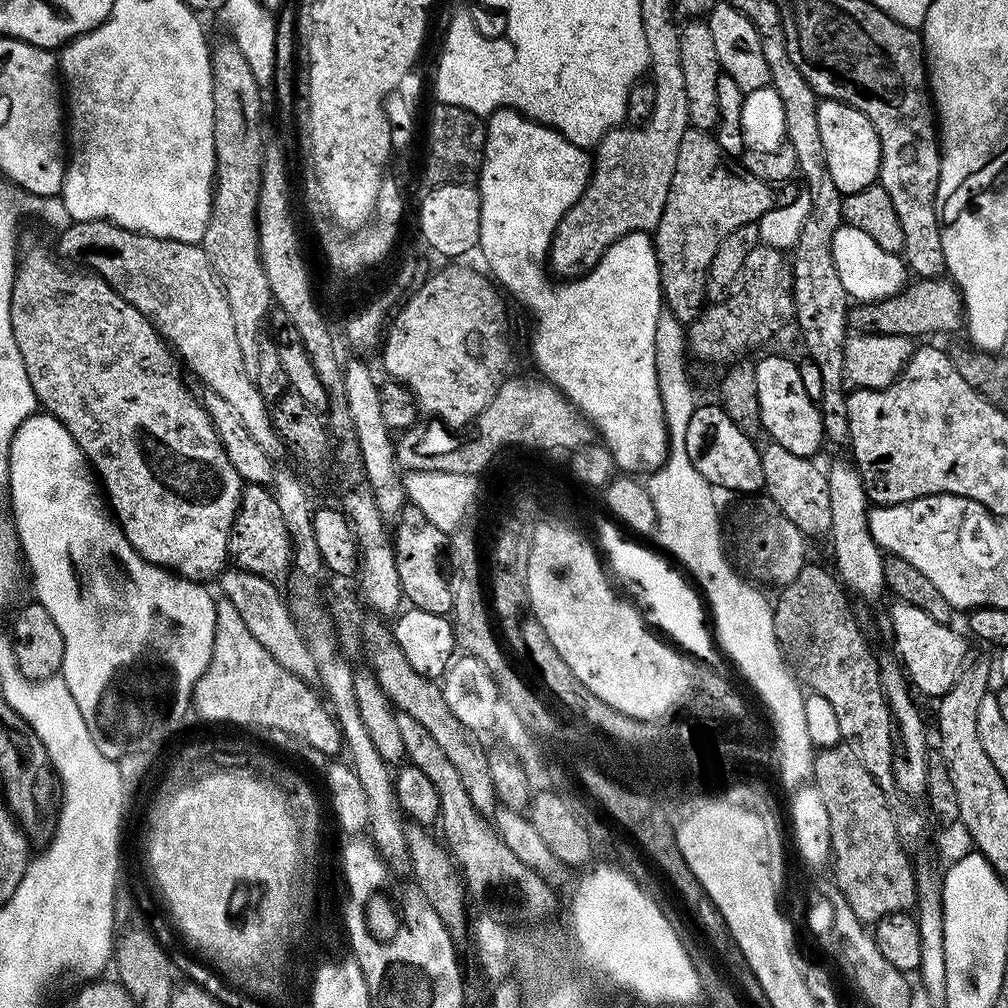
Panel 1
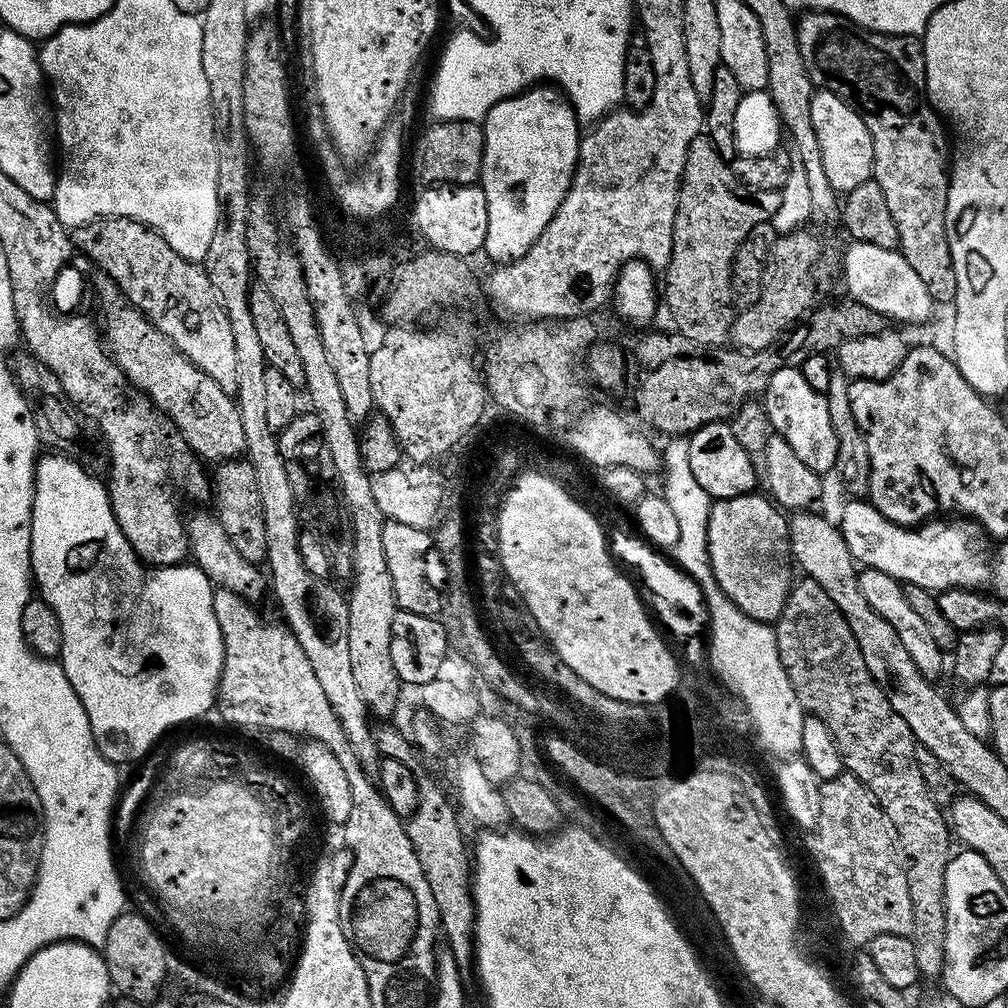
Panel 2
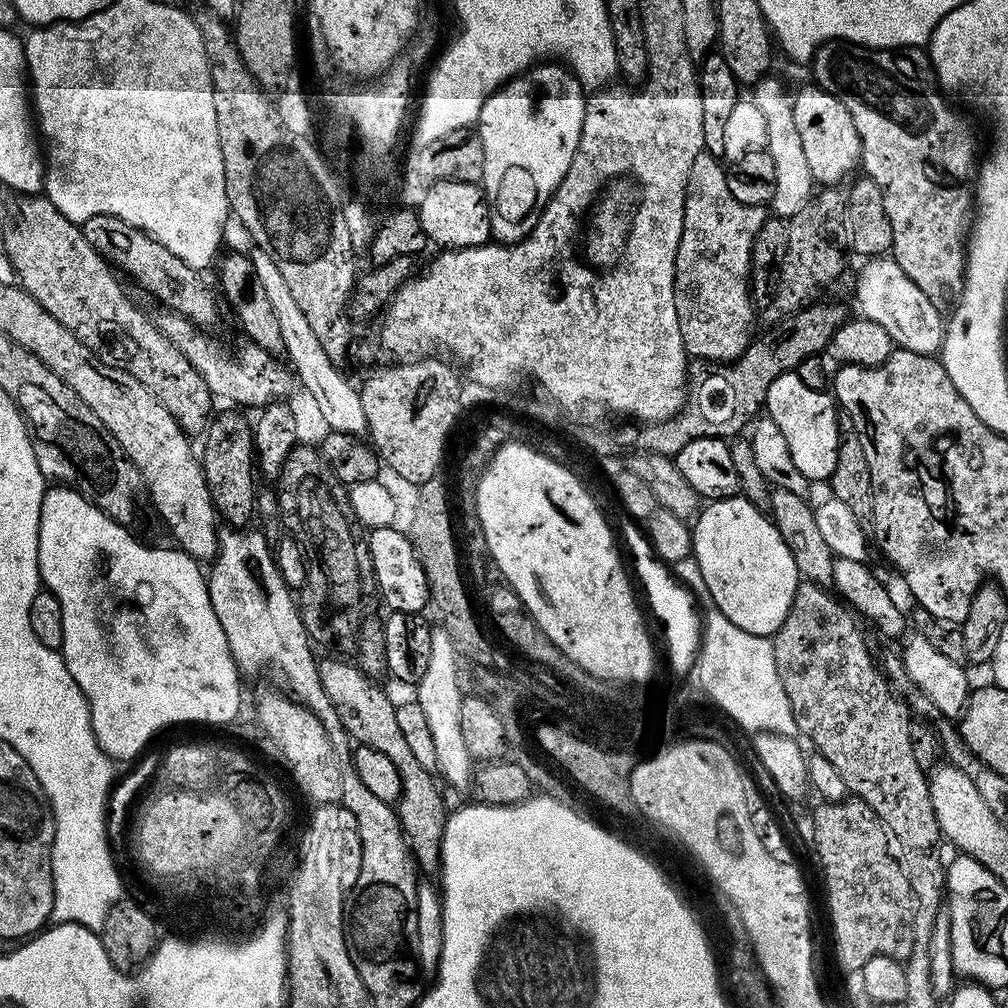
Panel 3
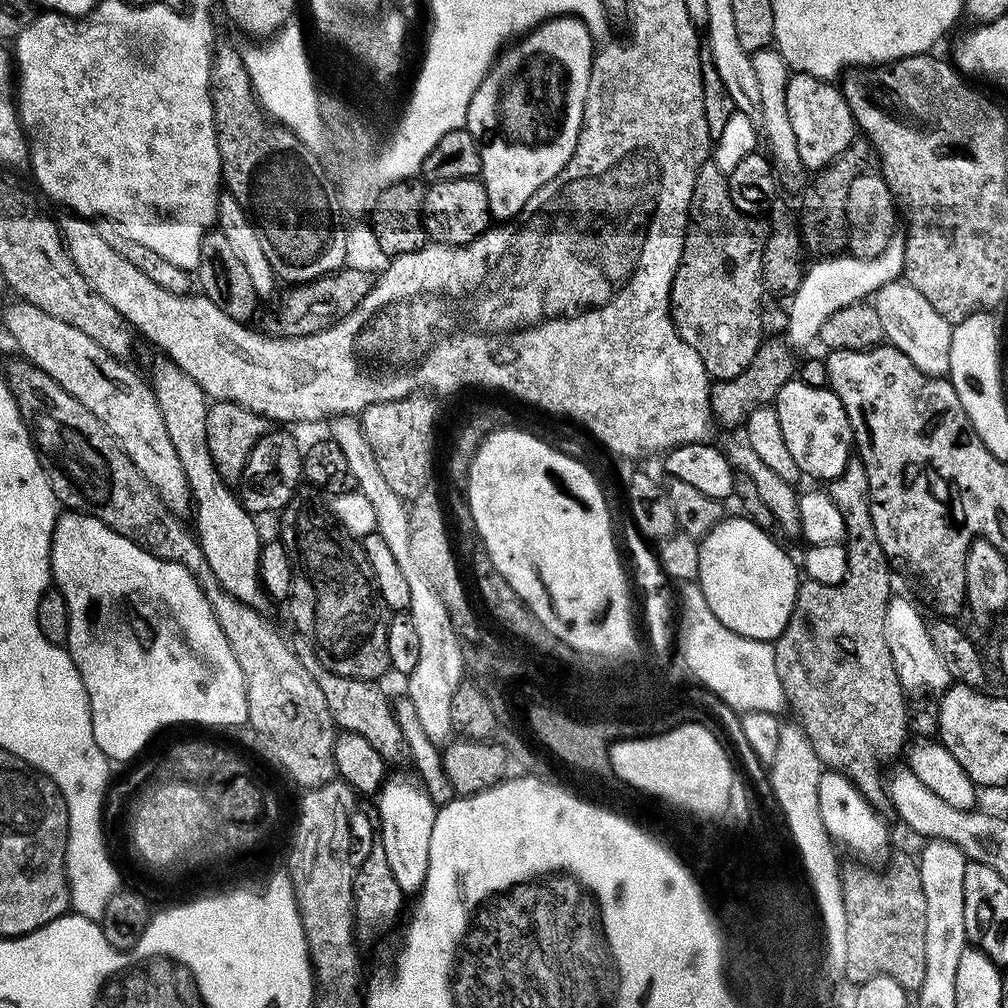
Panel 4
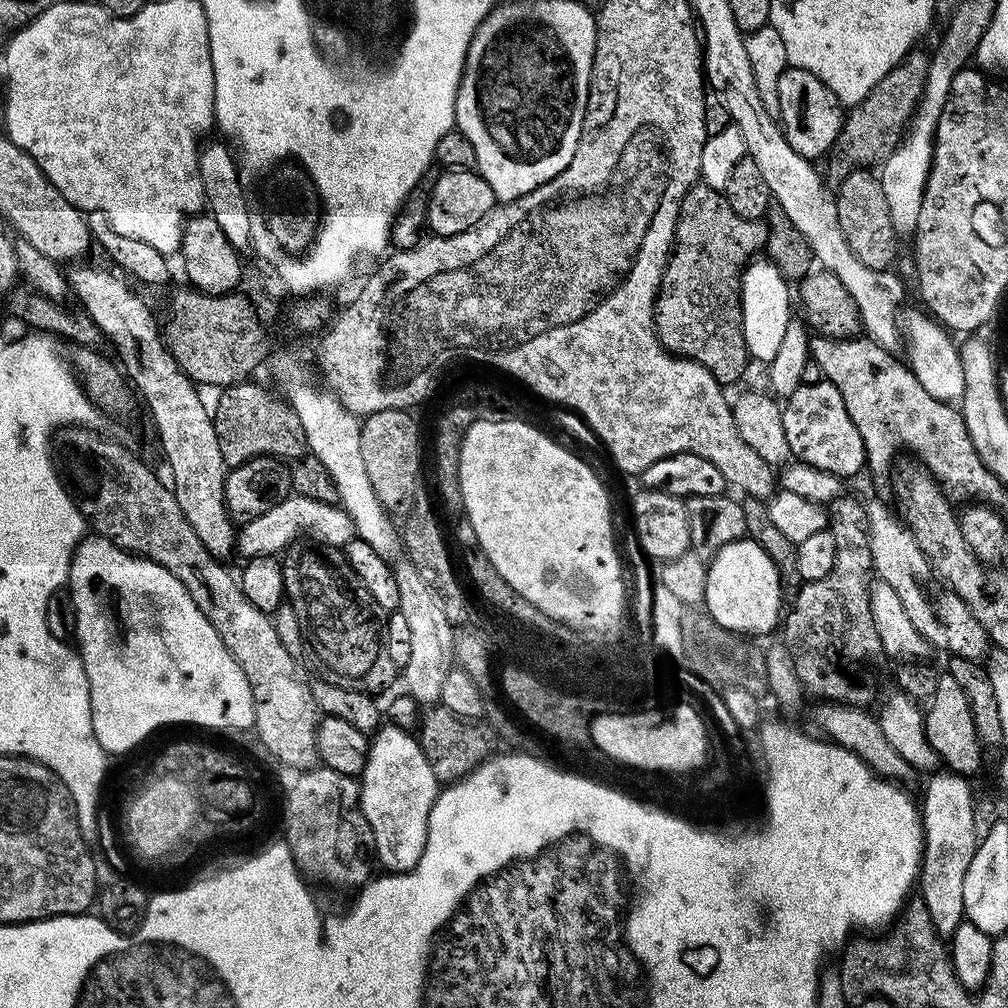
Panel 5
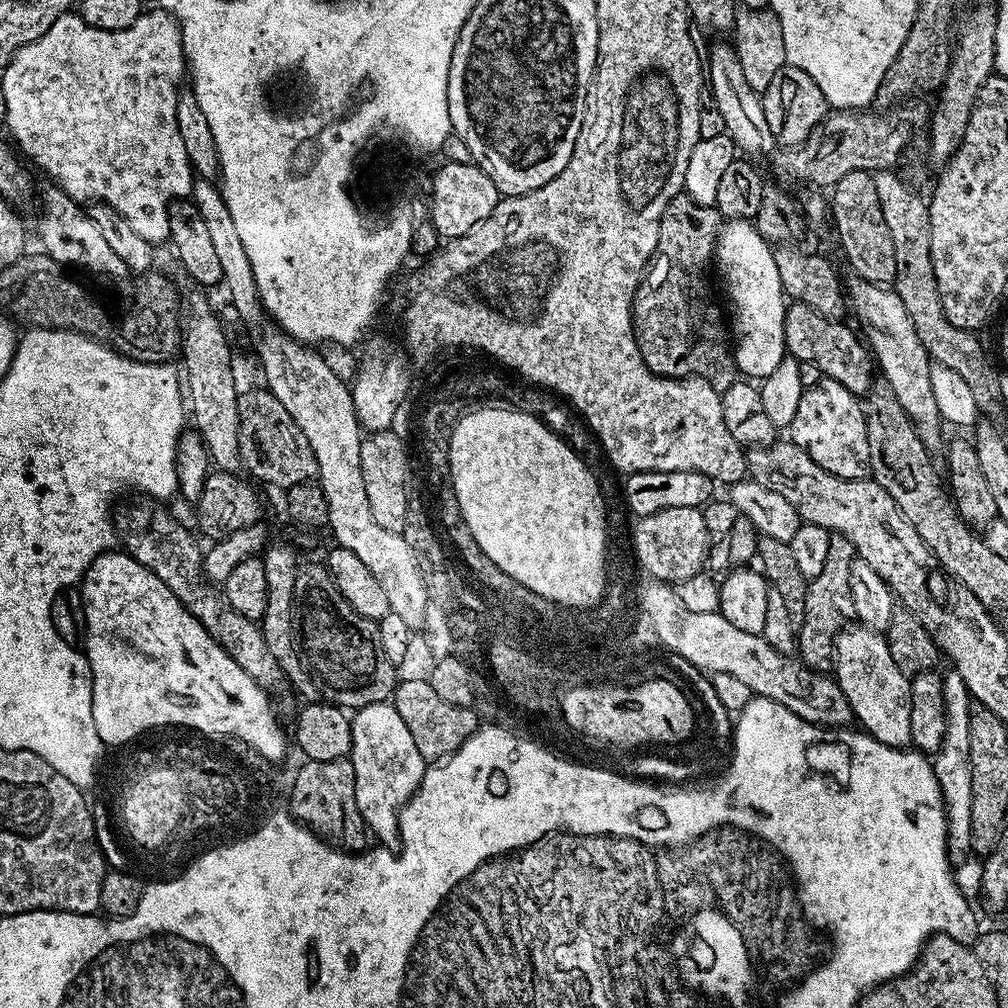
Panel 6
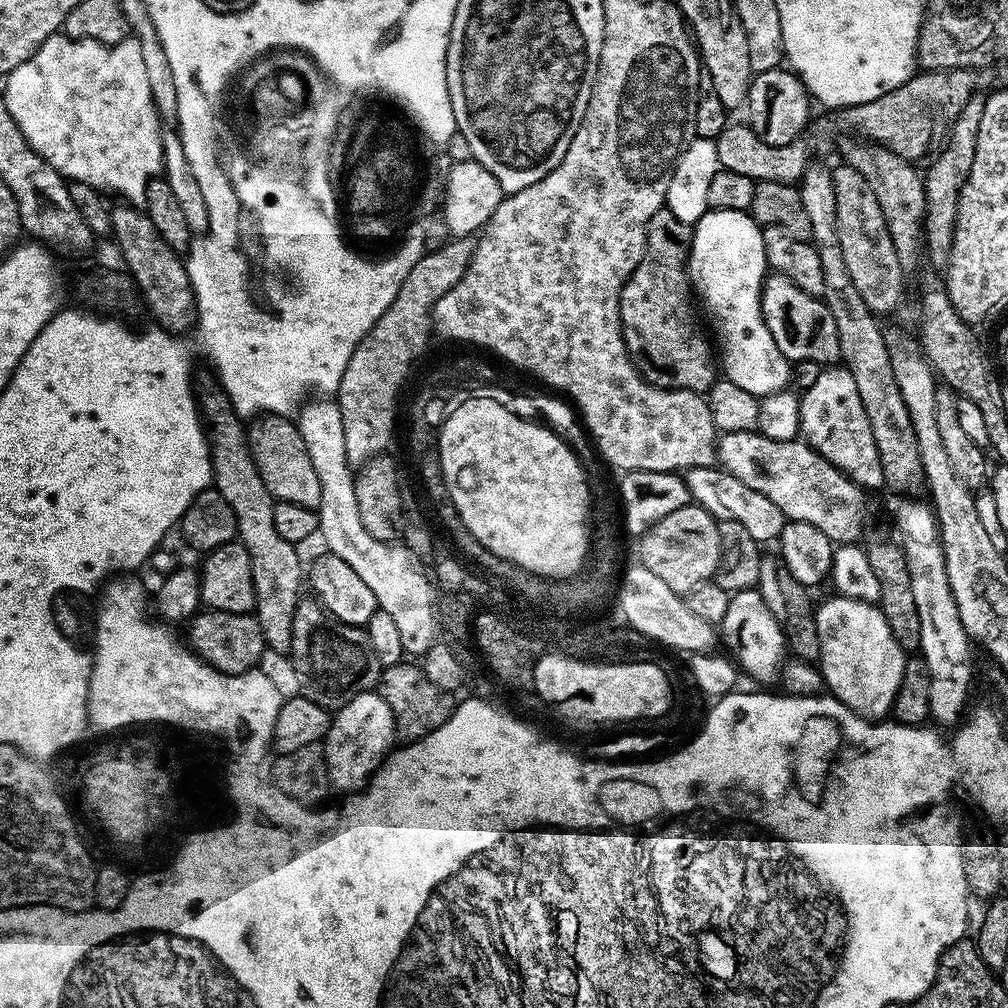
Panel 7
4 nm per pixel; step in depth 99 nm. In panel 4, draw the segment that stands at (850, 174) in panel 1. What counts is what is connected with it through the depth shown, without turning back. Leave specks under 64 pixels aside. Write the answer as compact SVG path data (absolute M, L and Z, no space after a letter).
M792 72L789 75L786 86L786 111L790 114L794 139L798 142L798 158L805 169L807 167L808 170L825 168L830 161L838 158L838 154L842 154L842 150L846 150L846 146L850 146L853 140L857 139L856 120L852 116L852 111L846 102L843 91L835 83L822 78L814 78L814 74Z

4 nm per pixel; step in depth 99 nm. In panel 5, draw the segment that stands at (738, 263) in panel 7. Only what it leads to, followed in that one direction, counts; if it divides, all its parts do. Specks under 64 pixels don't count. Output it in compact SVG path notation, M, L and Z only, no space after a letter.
M767 258L753 259L744 269L744 277L740 280L740 309L748 355L753 361L771 362L774 354L778 354L786 326L794 316L792 304L788 301L788 288L789 281Z

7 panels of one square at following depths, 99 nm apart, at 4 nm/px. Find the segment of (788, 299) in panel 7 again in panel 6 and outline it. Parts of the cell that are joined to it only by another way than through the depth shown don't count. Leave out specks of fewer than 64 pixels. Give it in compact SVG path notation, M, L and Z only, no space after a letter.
M789 303L784 310L784 346L787 355L796 357L802 363L814 363L824 378L846 386L846 390L860 398L874 383L874 357L867 343L840 323L844 322L826 318L805 304Z

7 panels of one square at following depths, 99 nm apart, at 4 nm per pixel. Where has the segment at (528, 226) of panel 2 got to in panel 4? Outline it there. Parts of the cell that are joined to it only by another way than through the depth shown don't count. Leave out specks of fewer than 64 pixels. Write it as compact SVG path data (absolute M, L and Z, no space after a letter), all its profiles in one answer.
M555 16L537 24L496 57L482 78L474 98L470 98L467 129L480 144L482 170L480 176L496 222L514 220L526 202L550 178L554 178L570 162L584 121L586 90L592 69L594 41L577 16Z

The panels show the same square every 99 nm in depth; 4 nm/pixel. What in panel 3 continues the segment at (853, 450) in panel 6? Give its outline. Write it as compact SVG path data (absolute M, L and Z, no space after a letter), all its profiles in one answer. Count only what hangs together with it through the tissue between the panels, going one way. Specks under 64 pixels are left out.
M794 371L782 374L774 378L774 382L770 382L764 408L774 426L782 430L786 447L790 449L790 458L794 458L794 466L798 466L798 470L806 474L809 482L831 481L834 466L838 463L838 446L841 441L841 413L835 399L827 391L810 389L802 382L798 372Z

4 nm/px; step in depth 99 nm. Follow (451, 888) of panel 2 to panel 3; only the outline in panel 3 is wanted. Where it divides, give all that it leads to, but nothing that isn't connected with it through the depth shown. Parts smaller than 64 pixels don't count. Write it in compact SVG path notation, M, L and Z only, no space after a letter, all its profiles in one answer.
M321 657L317 664L319 666L319 678L322 680L323 689L326 690L327 697L336 705L339 720L343 728L347 730L349 737L361 747L373 749L378 753L384 753L394 763L398 769L399 777L402 778L402 794L400 801L396 805L397 816L400 820L400 826L404 832L404 837L408 841L409 851L413 855L415 865L432 875L439 869L441 840L445 834L445 824L448 821L450 812L445 808L441 798L439 785L436 786L433 773L422 767L415 759L396 719L395 701L391 701L389 696L376 685L377 681L365 675L357 665L352 665L336 660L334 658Z

